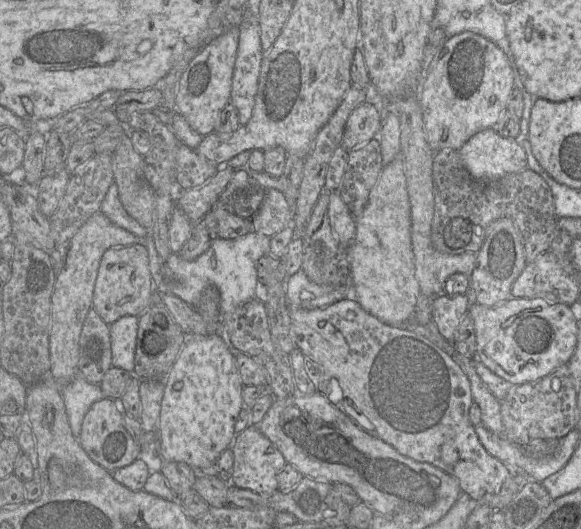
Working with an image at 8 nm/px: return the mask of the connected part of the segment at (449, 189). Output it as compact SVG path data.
M443 149L433 159L434 215L431 242L435 250L448 255L477 253L488 228L502 218L511 219L519 229L527 263L550 250L556 234L557 219L552 192L545 180L526 168L494 182L479 182L467 170L458 151Z

